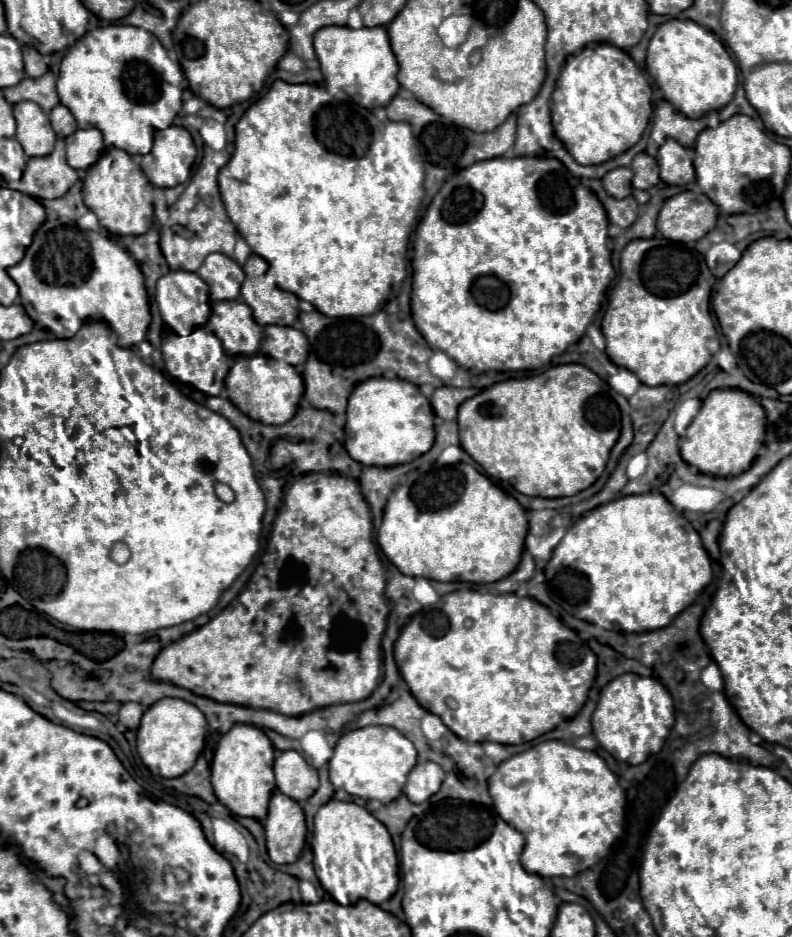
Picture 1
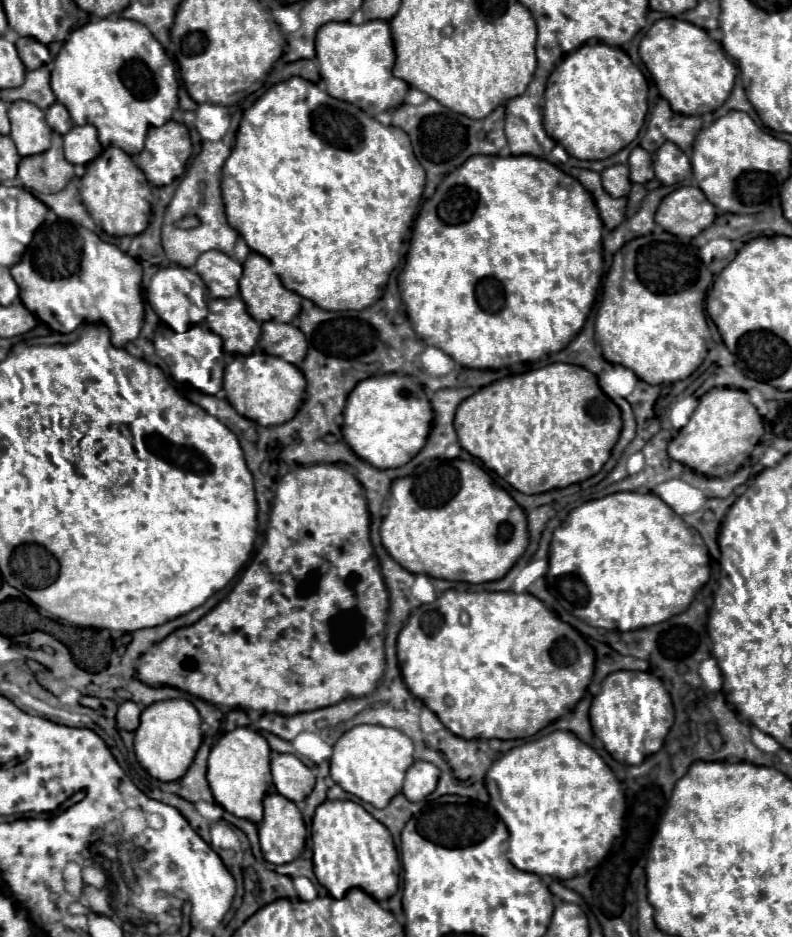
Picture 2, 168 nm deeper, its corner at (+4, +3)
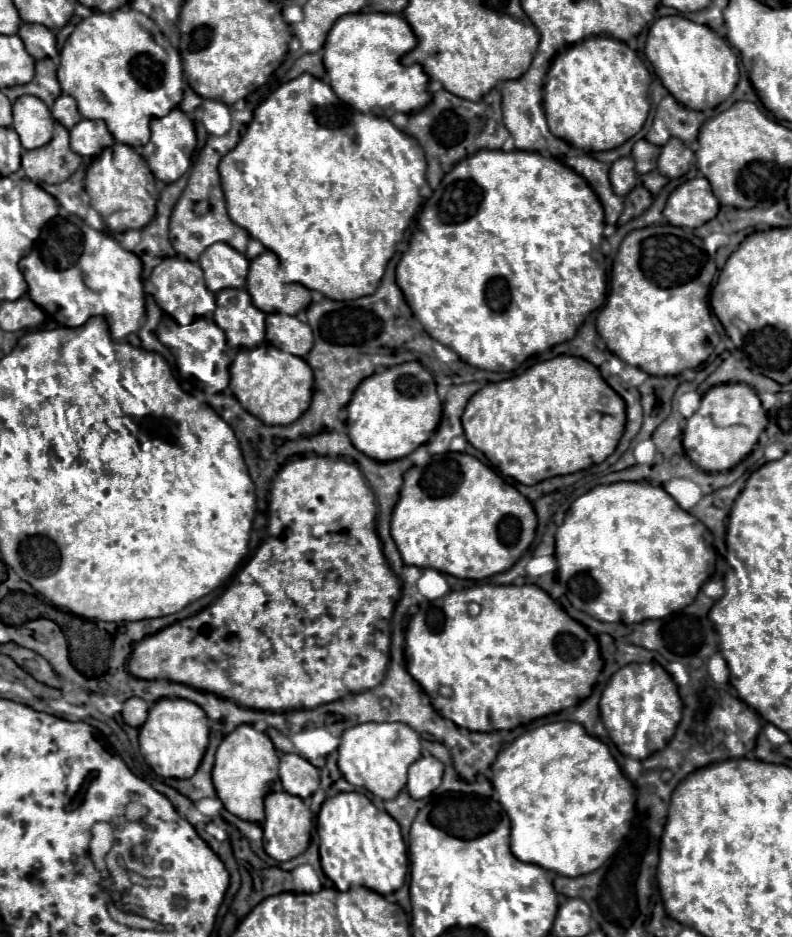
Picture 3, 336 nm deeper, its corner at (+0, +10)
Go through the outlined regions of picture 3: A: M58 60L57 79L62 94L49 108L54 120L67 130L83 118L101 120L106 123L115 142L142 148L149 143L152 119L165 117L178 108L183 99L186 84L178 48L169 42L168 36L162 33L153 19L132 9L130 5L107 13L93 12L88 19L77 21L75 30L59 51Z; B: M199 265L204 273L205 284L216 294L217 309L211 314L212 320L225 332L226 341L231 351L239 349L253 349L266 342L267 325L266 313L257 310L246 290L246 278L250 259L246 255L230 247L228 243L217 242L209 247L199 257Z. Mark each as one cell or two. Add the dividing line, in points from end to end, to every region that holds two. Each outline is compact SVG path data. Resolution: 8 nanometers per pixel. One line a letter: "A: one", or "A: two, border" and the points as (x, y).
A: two, border (62, 94), (69, 94), (75, 100), (76, 106), (83, 117)
B: two, border (245, 288), (230, 287), (215, 293)

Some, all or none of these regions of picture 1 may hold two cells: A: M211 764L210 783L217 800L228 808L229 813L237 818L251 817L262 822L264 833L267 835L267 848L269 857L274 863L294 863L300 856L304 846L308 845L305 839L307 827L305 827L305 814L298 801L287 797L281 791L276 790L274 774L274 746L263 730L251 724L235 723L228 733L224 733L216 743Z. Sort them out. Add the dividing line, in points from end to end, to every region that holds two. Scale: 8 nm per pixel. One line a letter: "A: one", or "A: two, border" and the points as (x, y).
A: two, border (275, 789), (268, 800), (267, 812), (263, 822)

